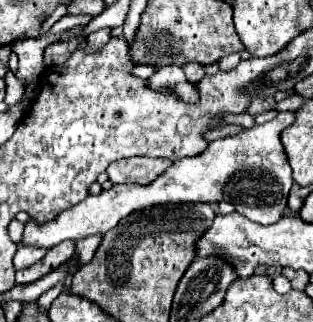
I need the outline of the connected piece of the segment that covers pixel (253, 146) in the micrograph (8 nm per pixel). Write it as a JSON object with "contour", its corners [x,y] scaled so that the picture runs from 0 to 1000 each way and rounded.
{"contour":[[[895,348],[875,373],[850,385],[818,385],[773,416],[703,429],[671,441],[671,453],[613,491],[575,491],[518,534],[486,571],[364,571],[313,609],[281,609],[256,634],[204,652],[192,671],[147,696],[89,683],[77,696],[70,745],[58,764],[173,770],[198,745],[249,745],[300,727],[339,727],[390,677],[479,652],[518,634],[588,634],[588,627],[735,627],[754,658],[780,665],[792,683],[824,696],[875,696],[901,677],[920,634],[920,596],[939,571],[933,528],[914,497],[907,460],[895,447],[895,410],[939,373],[939,348]]]}

